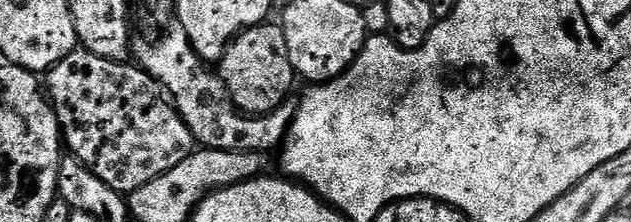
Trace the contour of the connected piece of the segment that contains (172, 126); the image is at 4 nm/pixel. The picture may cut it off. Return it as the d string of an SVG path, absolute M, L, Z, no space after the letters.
M78 47L44 74L43 85L61 124L68 152L119 194L135 192L143 183L151 183L151 179L159 179L159 175L171 171L171 167L179 167L183 159L193 154L195 142L187 123L165 90L136 64L103 59Z

